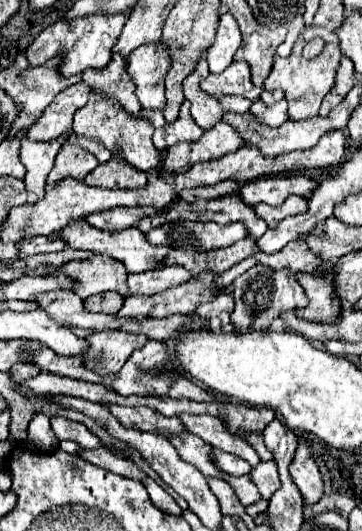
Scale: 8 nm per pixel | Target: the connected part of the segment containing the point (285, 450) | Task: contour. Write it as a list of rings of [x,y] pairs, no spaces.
[[[272,420],[264,430],[264,444],[274,454],[278,472],[282,476],[282,486],[292,486],[288,466],[292,464],[296,454],[296,446],[298,446],[296,434],[290,428],[286,428],[280,420]]]

